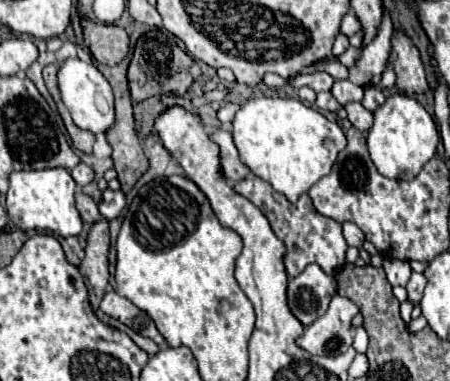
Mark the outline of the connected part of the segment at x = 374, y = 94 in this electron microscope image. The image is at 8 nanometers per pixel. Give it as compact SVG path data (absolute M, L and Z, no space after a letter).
M373 86L365 88L365 98L363 98L361 104L363 104L369 112L375 112L379 106L383 106L383 102L385 102L385 96L383 96L381 90L377 90L377 88L373 88Z

